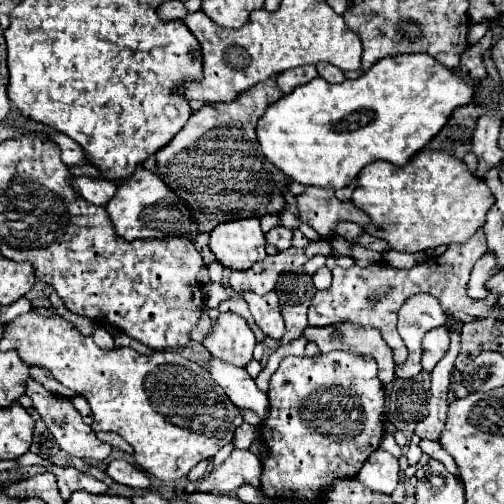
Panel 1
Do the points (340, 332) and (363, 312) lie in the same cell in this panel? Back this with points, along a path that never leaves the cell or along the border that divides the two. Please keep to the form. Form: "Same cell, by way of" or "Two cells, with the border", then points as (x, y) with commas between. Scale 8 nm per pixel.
Two cells, with the border (309, 326), (326, 327), (335, 323), (350, 321), (358, 322), (359, 325), (376, 327), (381, 330), (387, 345), (393, 350), (393, 359)

